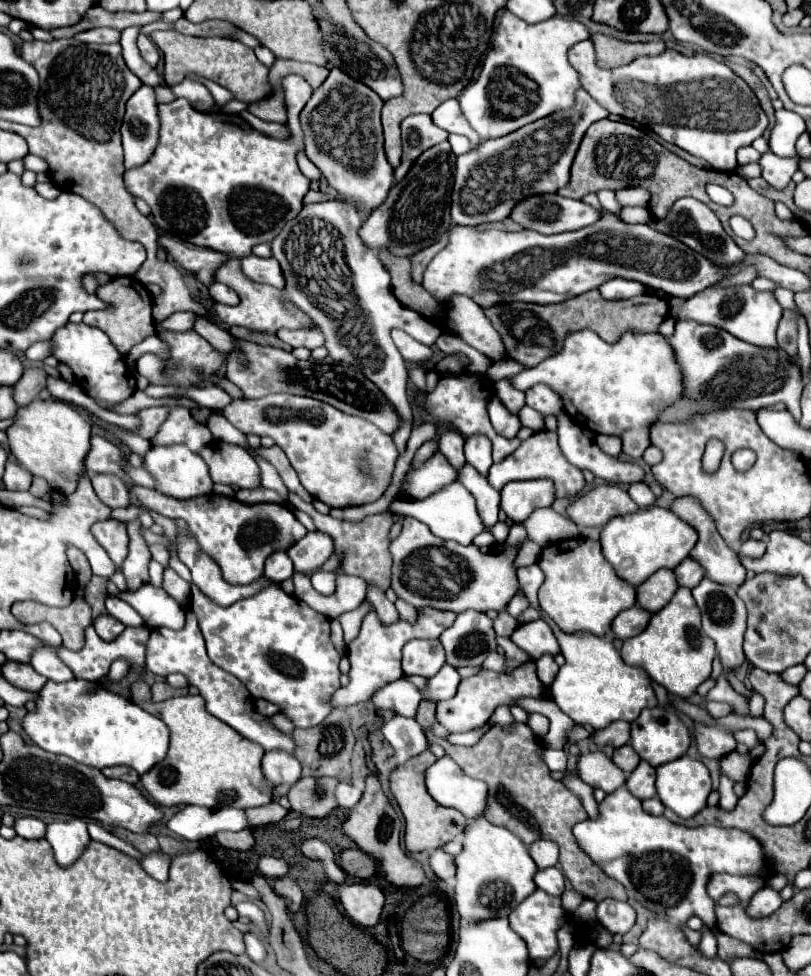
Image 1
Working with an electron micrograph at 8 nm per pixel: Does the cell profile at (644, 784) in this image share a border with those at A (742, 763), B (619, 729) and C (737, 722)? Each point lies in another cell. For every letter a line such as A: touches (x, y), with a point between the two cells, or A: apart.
A: apart
B: apart
C: apart

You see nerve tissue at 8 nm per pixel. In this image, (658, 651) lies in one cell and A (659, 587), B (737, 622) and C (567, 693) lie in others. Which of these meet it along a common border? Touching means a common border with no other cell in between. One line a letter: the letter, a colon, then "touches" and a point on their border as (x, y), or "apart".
A: touches (667, 602)
B: touches (700, 621)
C: touches (636, 666)

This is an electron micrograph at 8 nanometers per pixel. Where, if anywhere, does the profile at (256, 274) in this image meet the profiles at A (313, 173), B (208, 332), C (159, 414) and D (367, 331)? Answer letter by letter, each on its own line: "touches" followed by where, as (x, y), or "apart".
A: apart
B: apart
C: apart
D: touches (281, 270)

